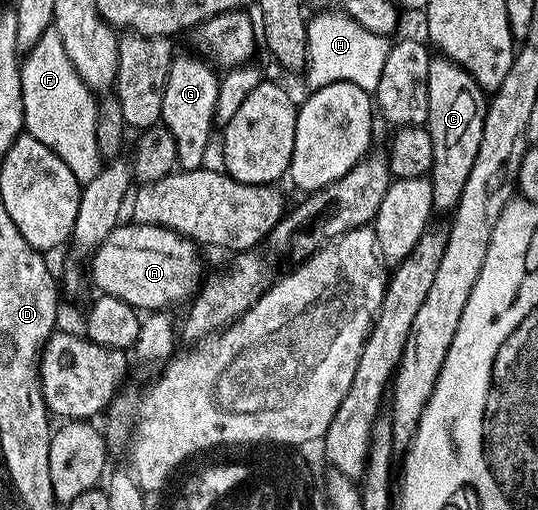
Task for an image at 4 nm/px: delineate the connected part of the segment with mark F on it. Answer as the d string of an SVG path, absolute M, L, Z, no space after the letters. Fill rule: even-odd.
M50 26L38 39L38 45L23 56L20 64L22 105L24 106L24 131L33 135L46 149L50 149L74 173L81 185L94 181L102 168L97 146L95 119L97 96L78 77L78 69L70 65L62 37Z

